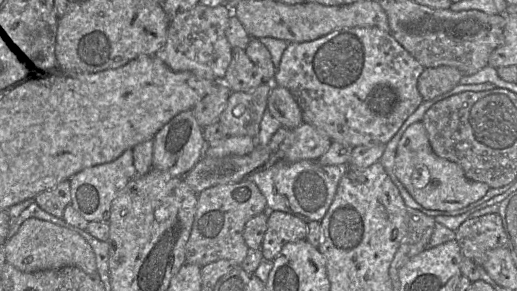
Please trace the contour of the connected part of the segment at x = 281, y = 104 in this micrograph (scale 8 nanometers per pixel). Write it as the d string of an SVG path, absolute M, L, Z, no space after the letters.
M272 85L267 109L286 128L295 129L303 123L303 114L296 98L282 86Z

